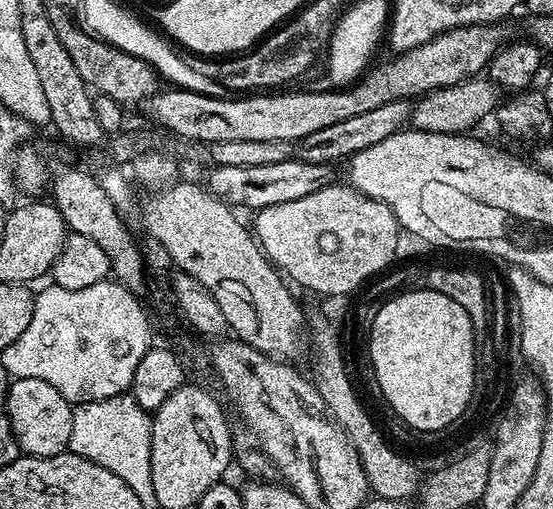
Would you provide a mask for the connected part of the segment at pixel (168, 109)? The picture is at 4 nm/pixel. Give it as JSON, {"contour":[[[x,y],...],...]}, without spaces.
{"contour":[[[499,22],[496,24],[473,24],[472,26],[460,26],[459,28],[453,28],[448,30],[444,34],[440,34],[436,38],[432,38],[428,42],[424,42],[424,46],[416,46],[412,50],[407,52],[399,52],[393,58],[395,60],[390,60],[387,64],[375,63],[373,67],[369,69],[362,76],[361,79],[355,81],[349,87],[339,88],[337,90],[327,90],[328,92],[290,92],[294,90],[274,90],[269,94],[242,94],[237,98],[230,98],[234,100],[226,100],[222,96],[205,96],[199,92],[188,92],[185,90],[166,90],[170,92],[165,92],[165,90],[159,91],[157,94],[149,97],[148,105],[150,104],[150,116],[154,120],[159,120],[164,127],[170,132],[175,132],[178,136],[183,136],[182,140],[186,142],[201,142],[206,141],[208,143],[214,142],[228,142],[229,140],[238,139],[248,139],[249,141],[281,141],[281,142],[305,142],[310,134],[315,134],[315,132],[324,130],[326,126],[335,125],[336,122],[341,122],[346,118],[353,118],[356,114],[367,113],[368,110],[379,109],[380,106],[384,106],[386,103],[390,103],[393,100],[406,100],[413,101],[415,98],[423,97],[426,93],[436,91],[437,88],[450,87],[453,84],[458,84],[463,80],[467,80],[470,77],[477,77],[479,73],[483,71],[489,65],[490,59],[496,55],[499,50],[506,45],[506,43],[511,39],[510,32],[506,29],[507,25],[505,23]]]}

